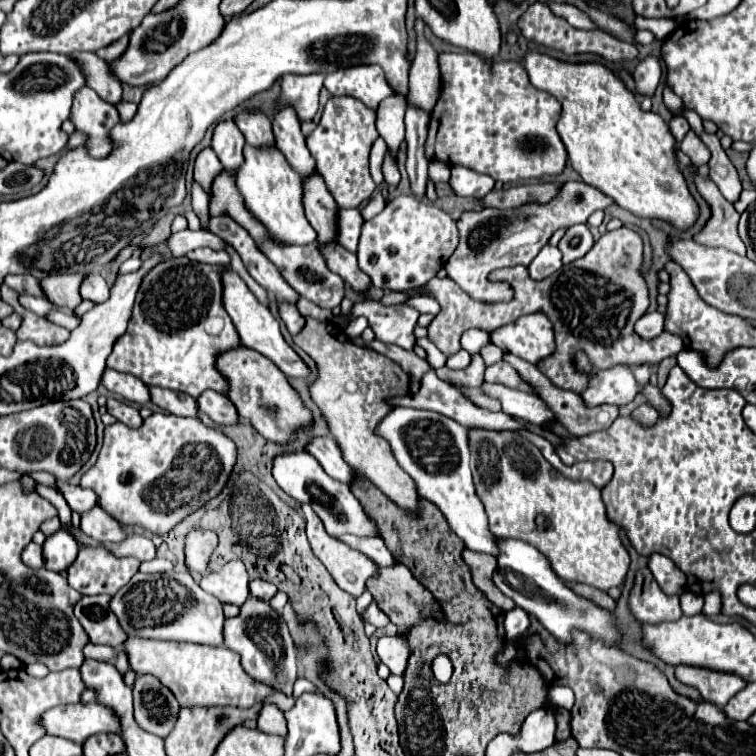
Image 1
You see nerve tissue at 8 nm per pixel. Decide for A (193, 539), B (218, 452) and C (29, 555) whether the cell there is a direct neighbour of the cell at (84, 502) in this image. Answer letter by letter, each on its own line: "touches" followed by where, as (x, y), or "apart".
A: apart
B: touches (91, 491)
C: apart

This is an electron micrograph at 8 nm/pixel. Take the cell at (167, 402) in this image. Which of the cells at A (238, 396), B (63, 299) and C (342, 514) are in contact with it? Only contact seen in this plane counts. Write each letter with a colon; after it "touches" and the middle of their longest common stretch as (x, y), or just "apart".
A: apart
B: apart
C: apart

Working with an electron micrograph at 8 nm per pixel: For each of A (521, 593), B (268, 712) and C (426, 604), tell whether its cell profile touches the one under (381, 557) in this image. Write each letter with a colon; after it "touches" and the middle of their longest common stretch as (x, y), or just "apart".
A: apart
B: apart
C: touches (385, 567)

